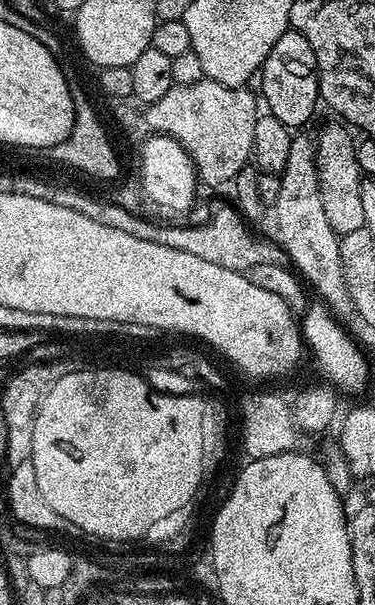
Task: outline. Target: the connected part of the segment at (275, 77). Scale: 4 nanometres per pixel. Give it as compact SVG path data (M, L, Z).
M291 27L283 35L279 35L275 47L271 47L267 59L261 65L260 81L260 96L263 98L264 108L265 105L269 108L266 109L268 116L279 119L279 123L283 123L291 131L300 130L300 125L305 125L312 119L321 96L315 51L311 51L311 43L303 39L298 29Z

